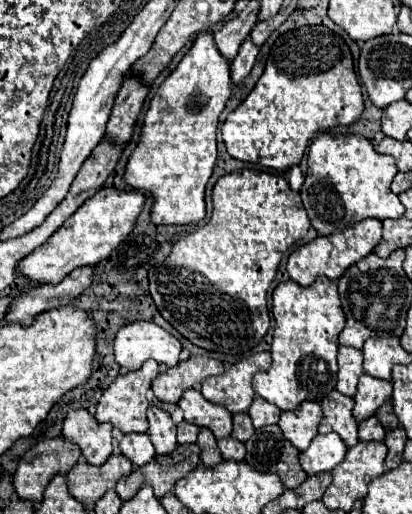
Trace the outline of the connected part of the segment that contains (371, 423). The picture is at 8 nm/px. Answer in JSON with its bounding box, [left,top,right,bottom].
[360,417,384,441]

